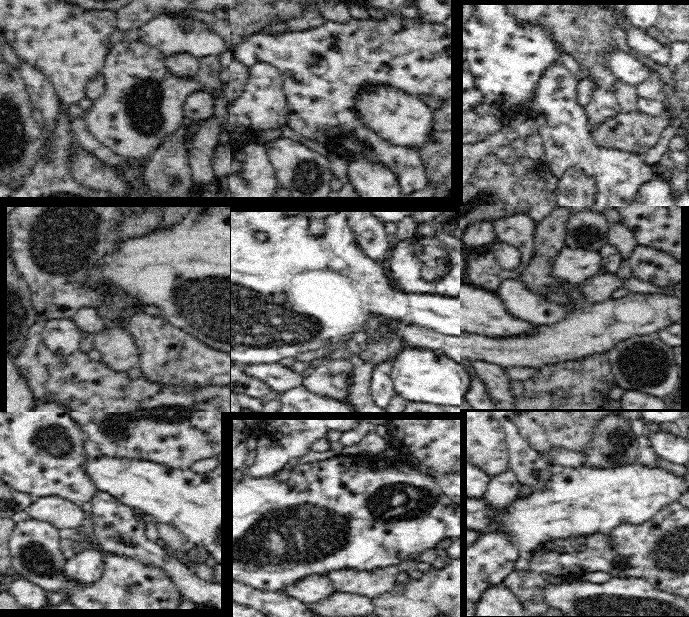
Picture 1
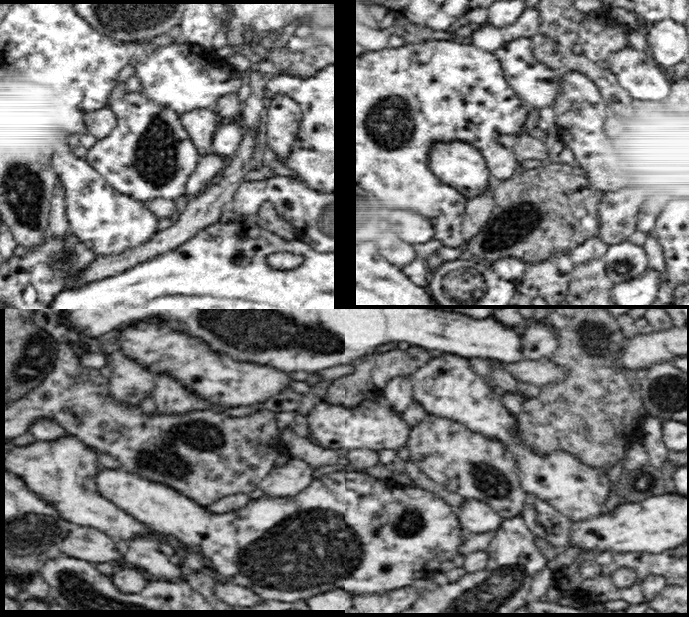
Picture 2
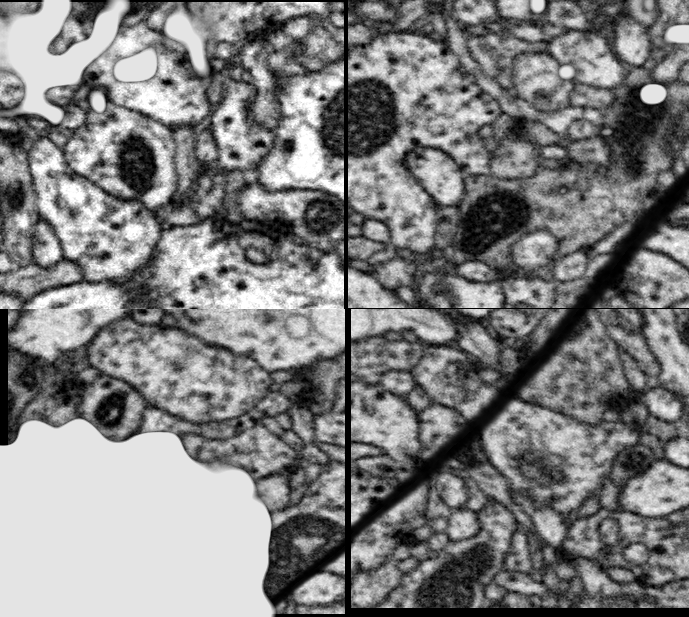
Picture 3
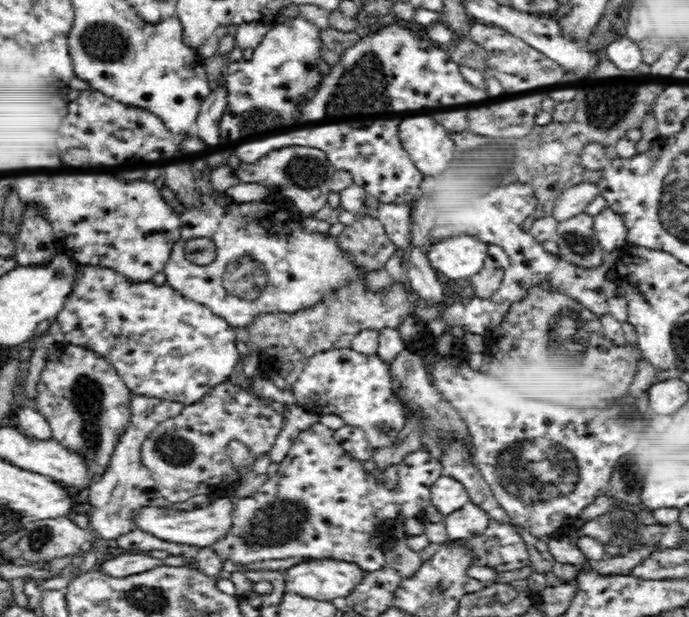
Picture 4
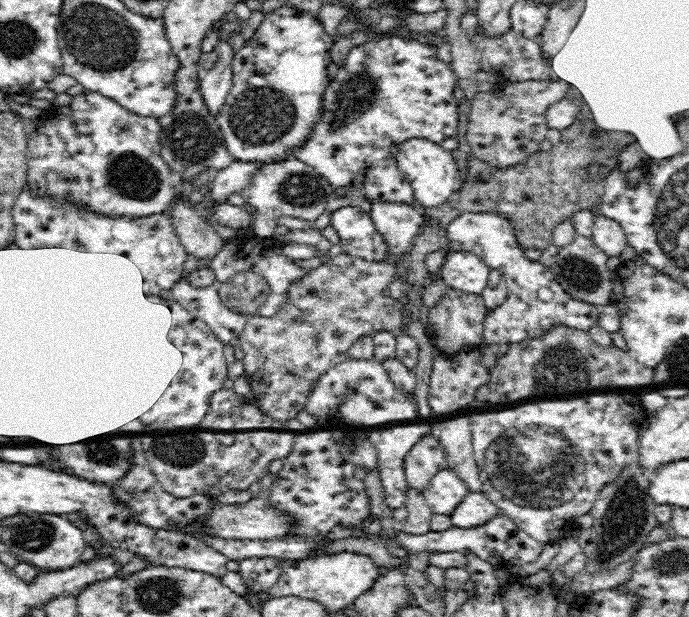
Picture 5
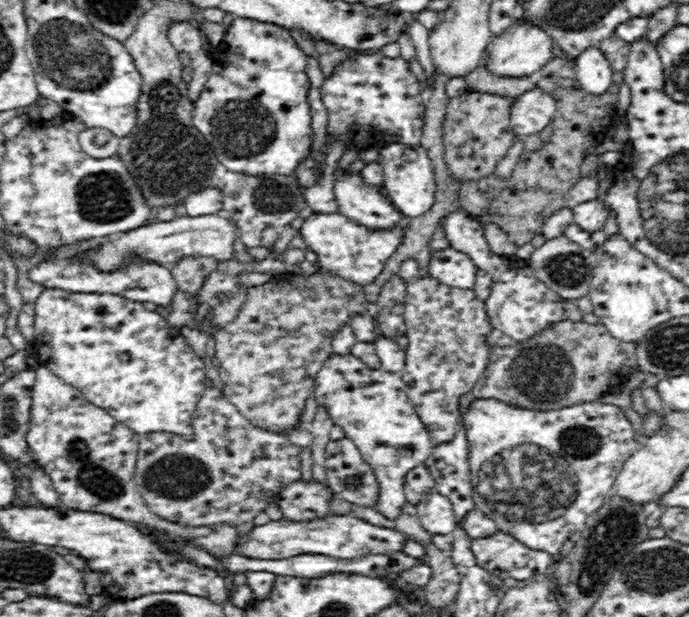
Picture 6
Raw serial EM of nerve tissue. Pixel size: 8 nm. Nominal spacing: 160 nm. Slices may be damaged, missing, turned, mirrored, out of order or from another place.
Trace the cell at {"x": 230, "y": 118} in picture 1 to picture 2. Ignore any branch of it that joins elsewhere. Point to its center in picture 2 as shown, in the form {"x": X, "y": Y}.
{"x": 283, "y": 115}

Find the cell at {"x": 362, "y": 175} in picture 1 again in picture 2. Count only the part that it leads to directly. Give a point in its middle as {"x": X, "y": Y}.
{"x": 411, "y": 228}

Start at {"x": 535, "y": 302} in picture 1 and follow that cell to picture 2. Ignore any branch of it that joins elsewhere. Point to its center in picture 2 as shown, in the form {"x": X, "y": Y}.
{"x": 540, "y": 342}

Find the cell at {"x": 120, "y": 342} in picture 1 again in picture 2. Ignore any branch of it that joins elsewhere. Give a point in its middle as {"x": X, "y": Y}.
{"x": 129, "y": 382}

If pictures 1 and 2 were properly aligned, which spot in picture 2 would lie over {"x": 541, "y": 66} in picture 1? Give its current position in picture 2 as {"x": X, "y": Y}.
{"x": 577, "y": 89}

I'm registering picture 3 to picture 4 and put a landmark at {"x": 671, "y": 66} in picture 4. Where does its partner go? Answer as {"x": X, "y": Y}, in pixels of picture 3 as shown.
{"x": 678, "y": 68}

